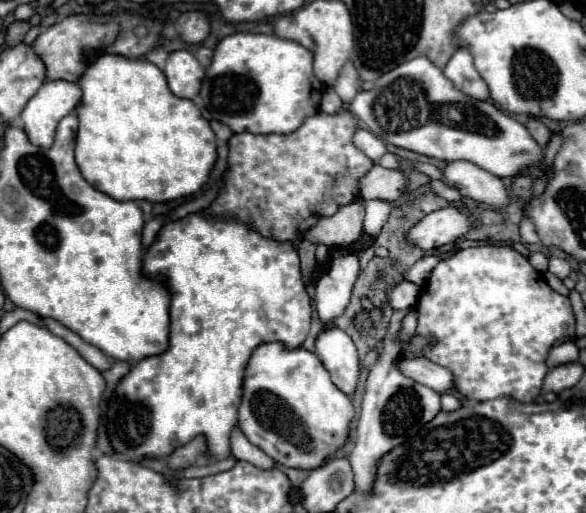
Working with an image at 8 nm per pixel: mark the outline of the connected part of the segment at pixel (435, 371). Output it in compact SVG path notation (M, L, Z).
M400 357L396 367L416 383L422 383L438 393L452 389L452 373L426 357Z

